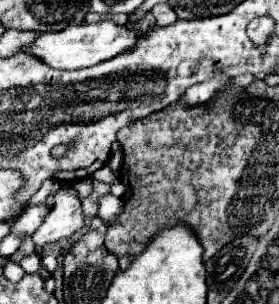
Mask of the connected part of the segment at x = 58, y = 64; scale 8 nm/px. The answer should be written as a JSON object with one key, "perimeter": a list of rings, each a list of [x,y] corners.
{"perimeter":[[[97,22],[97,24],[71,24],[67,30],[61,32],[49,32],[49,34],[39,34],[31,44],[27,44],[21,52],[31,54],[35,58],[41,58],[47,62],[51,68],[61,68],[61,70],[79,70],[79,68],[89,68],[99,62],[111,60],[117,54],[131,50],[135,42],[141,38],[141,32],[135,32],[131,24],[119,26],[115,22]]]}

